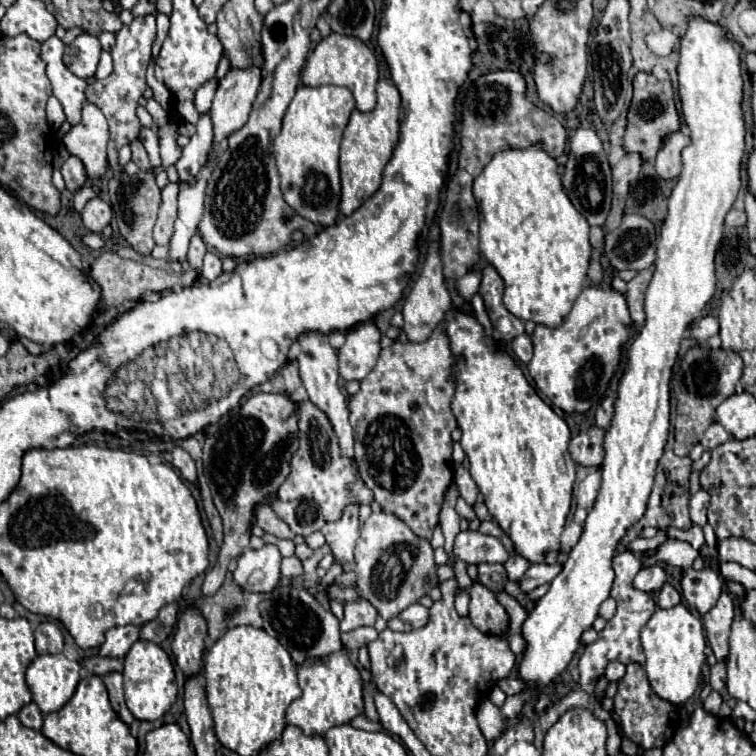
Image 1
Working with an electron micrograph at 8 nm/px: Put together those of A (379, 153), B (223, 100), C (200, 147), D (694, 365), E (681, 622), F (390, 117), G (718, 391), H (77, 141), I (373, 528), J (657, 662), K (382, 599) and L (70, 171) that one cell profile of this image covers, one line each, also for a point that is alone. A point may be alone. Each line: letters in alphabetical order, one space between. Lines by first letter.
A F
B
C
D G
E J
H
I K
L

